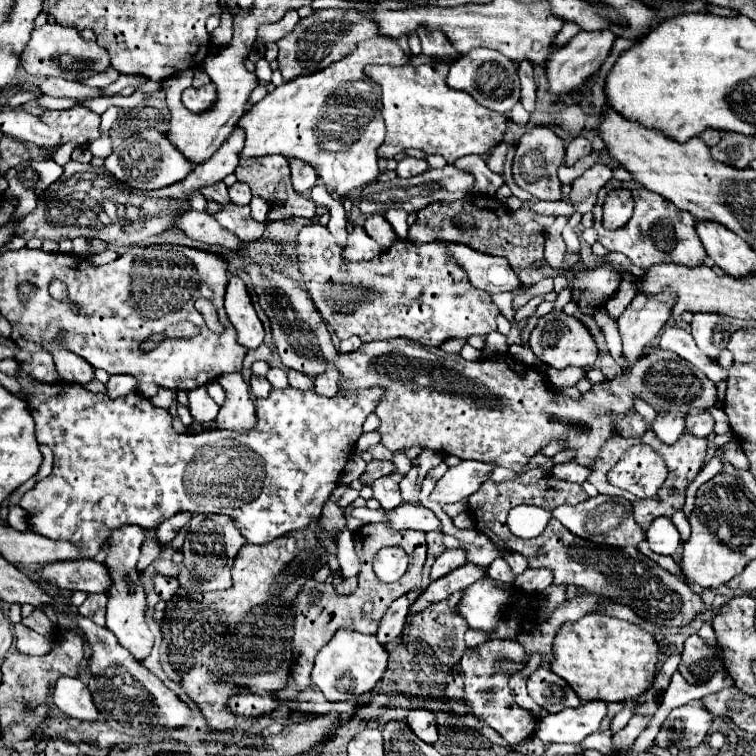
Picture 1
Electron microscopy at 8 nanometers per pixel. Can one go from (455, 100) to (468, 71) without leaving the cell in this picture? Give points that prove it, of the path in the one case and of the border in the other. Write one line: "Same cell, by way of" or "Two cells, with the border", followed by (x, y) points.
Two cells, with the border (450, 64), (450, 71), (446, 82), (451, 89), (469, 93), (477, 103), (484, 105), (487, 109), (508, 114)

